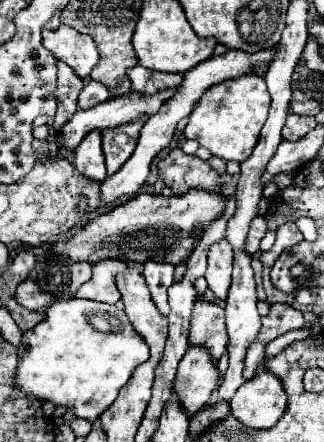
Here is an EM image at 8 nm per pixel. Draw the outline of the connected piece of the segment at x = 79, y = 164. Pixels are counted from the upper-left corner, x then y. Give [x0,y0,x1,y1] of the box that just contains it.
[73,130,107,182]

